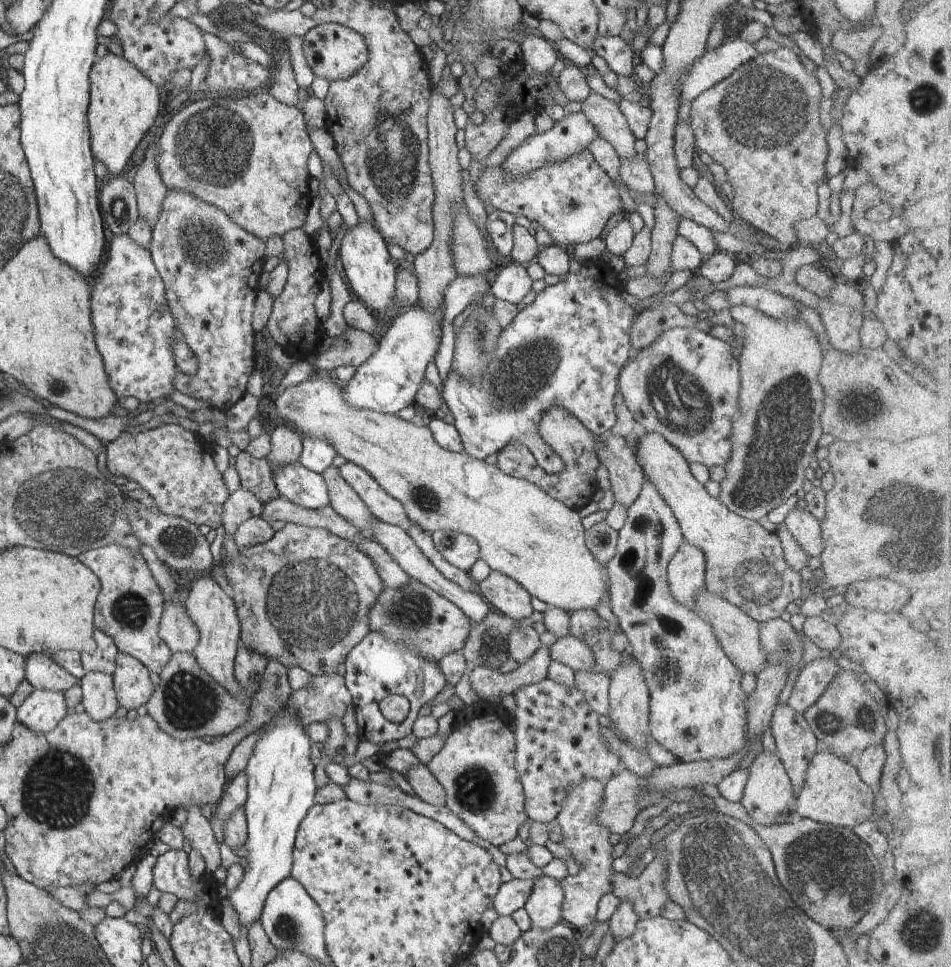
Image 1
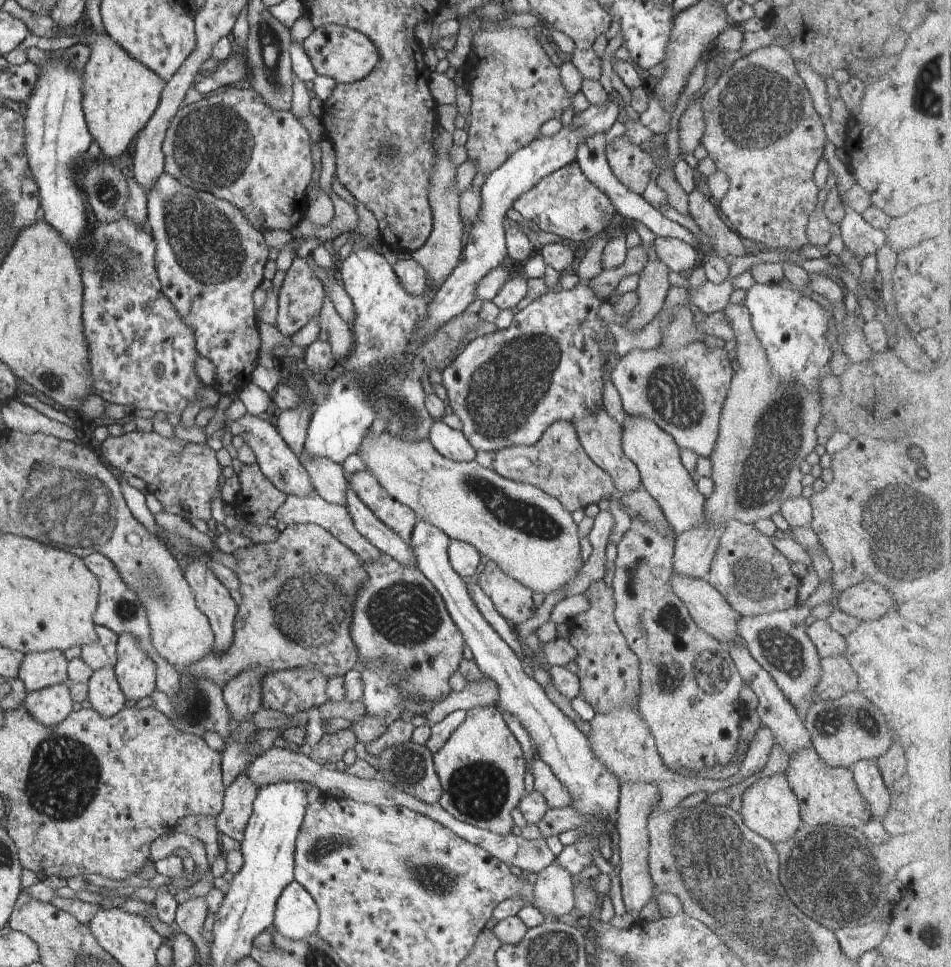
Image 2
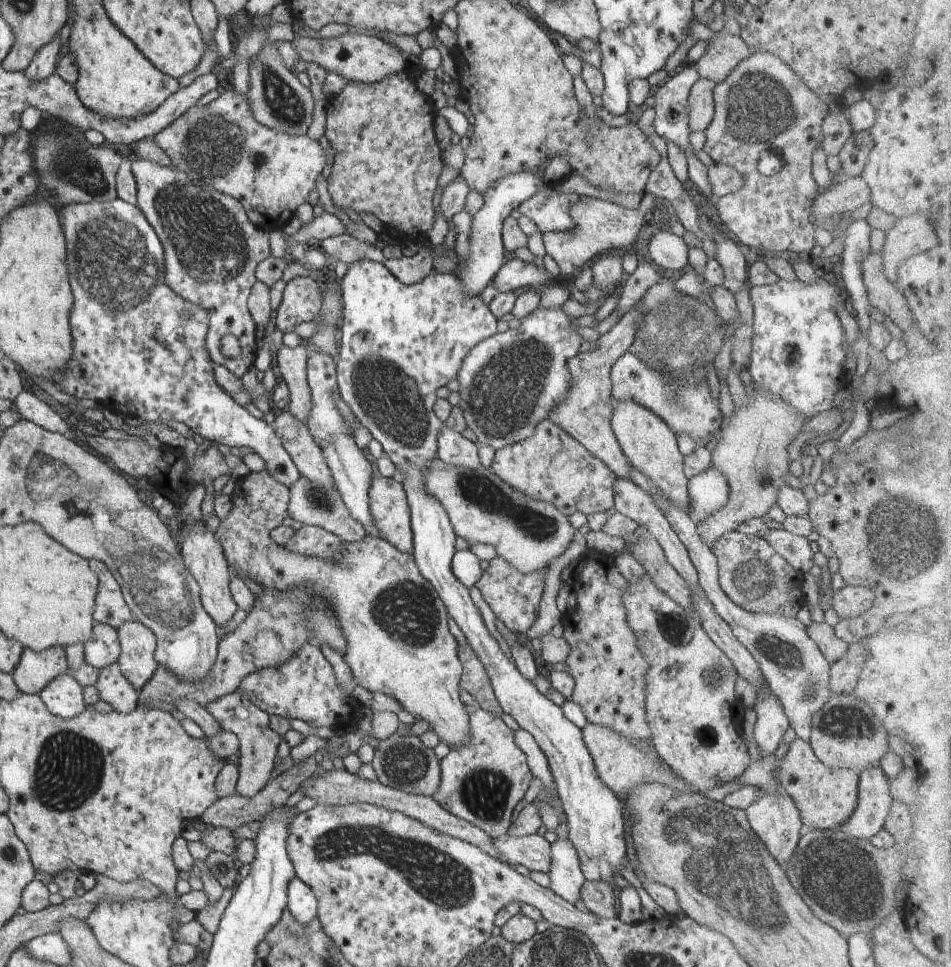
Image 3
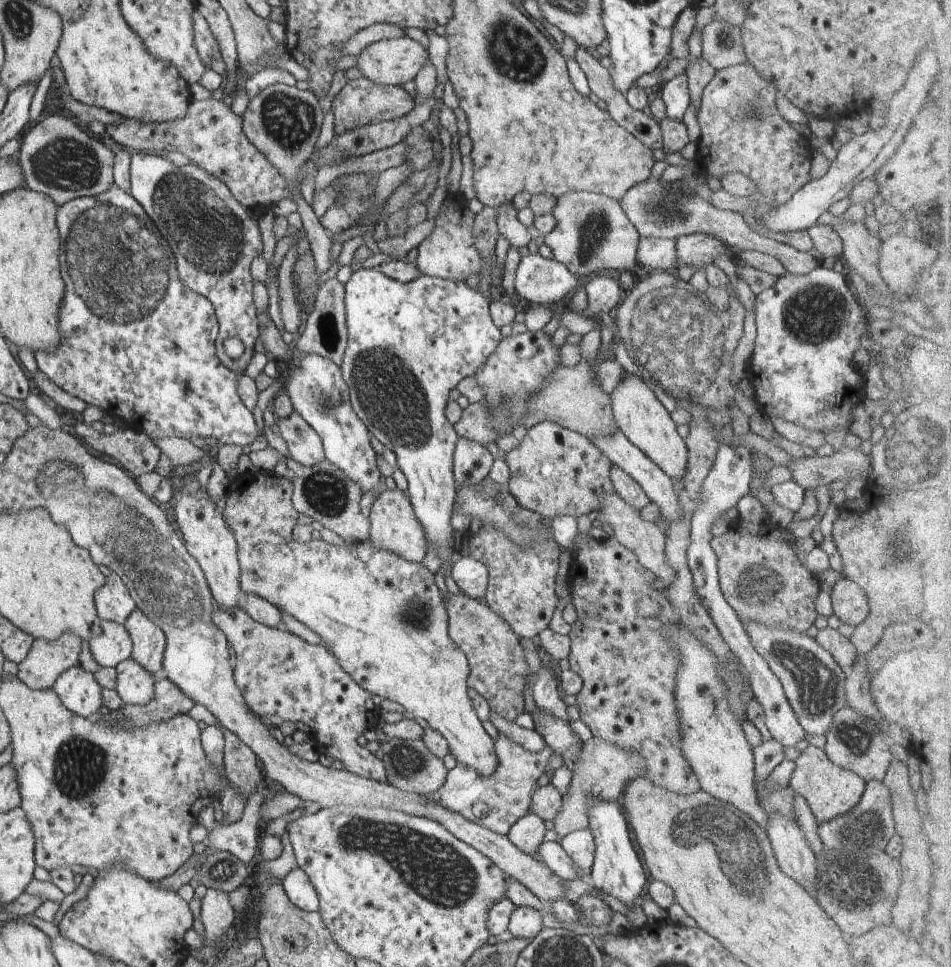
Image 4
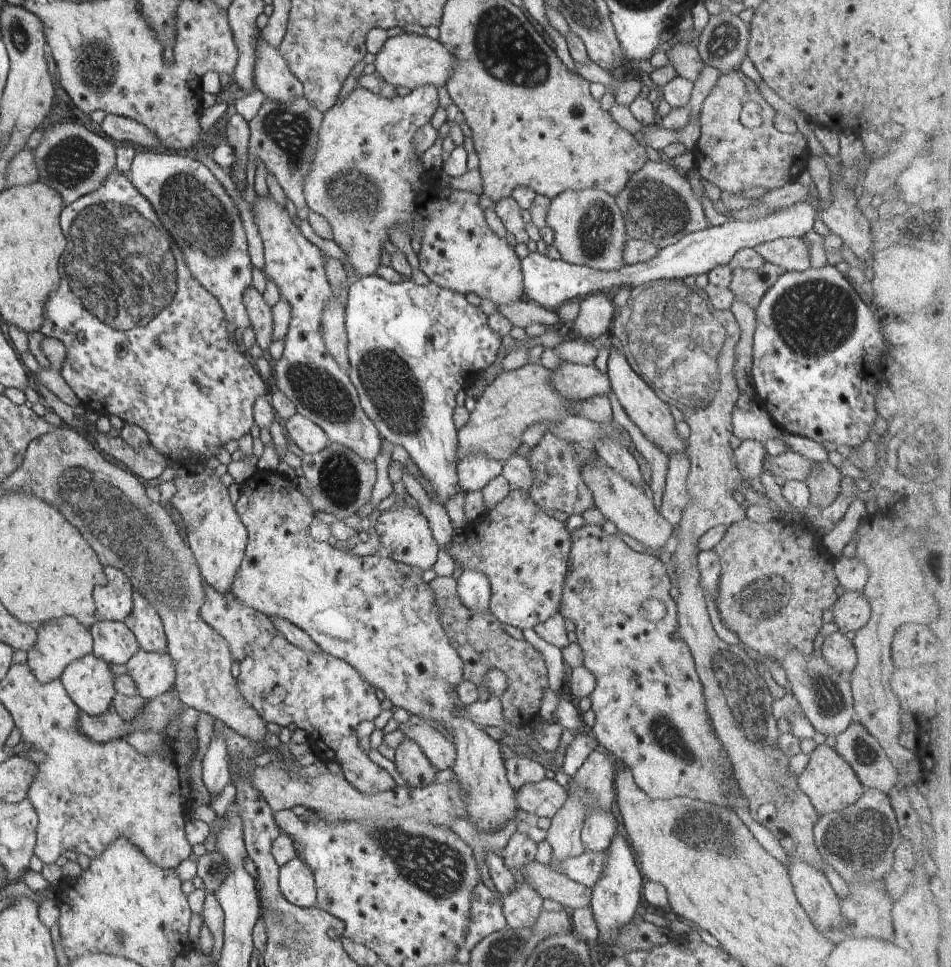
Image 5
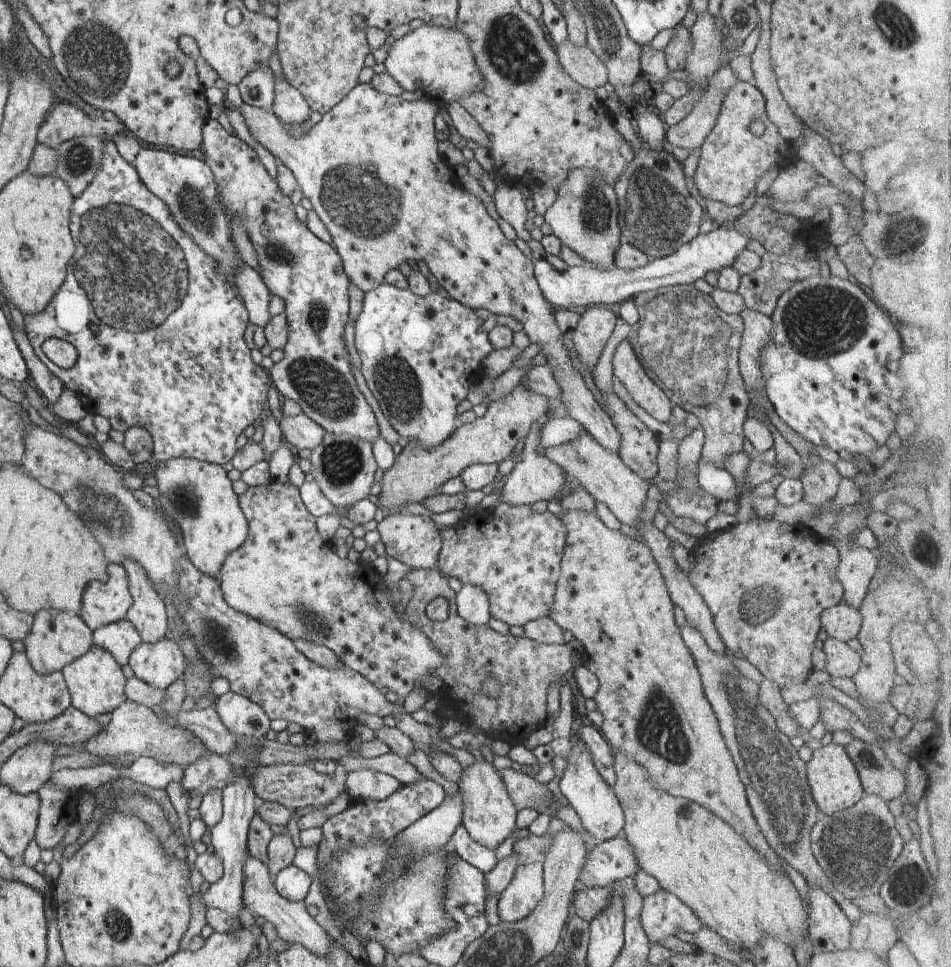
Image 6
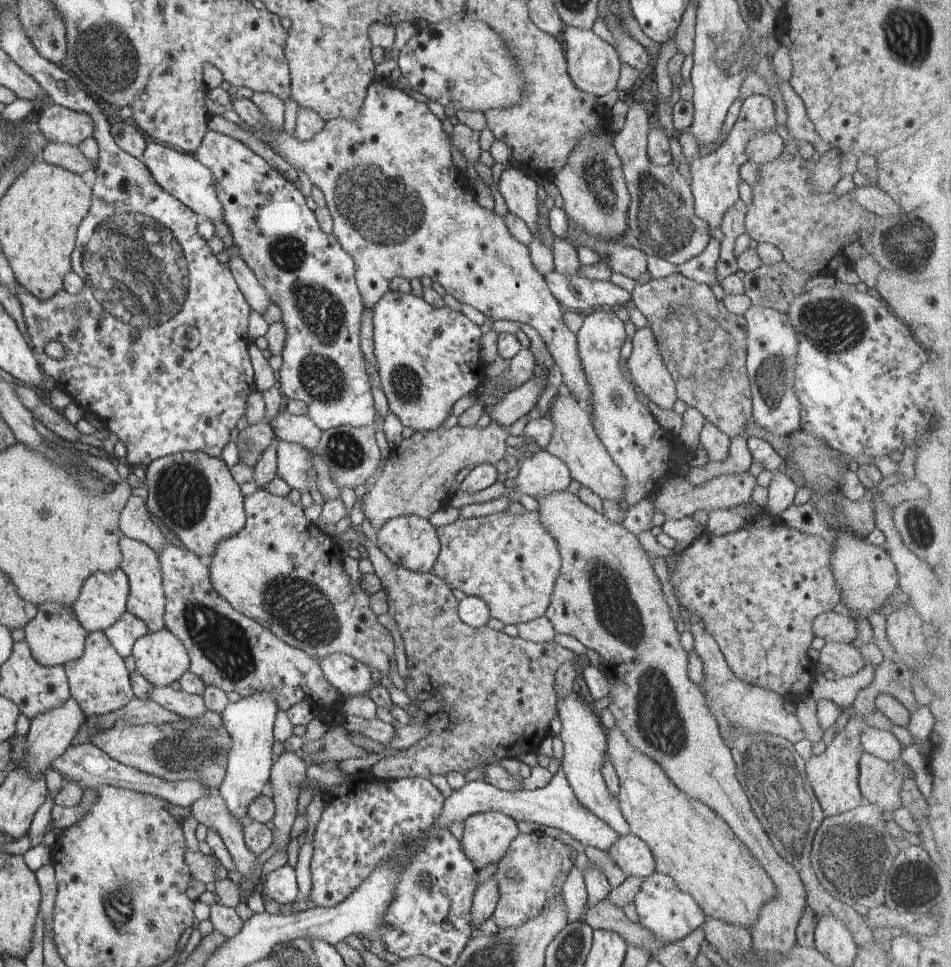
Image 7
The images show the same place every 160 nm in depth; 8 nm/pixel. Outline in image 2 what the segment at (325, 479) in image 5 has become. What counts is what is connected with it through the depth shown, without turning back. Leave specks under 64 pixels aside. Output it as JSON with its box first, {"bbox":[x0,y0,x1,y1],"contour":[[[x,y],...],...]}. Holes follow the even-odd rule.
{"bbox":[274,491,380,562],"contour":[[[315,491],[307,493],[305,496],[286,495],[285,502],[277,508],[274,516],[279,522],[285,525],[302,525],[309,523],[317,525],[334,536],[341,544],[344,544],[350,551],[356,554],[361,562],[378,561],[380,551],[370,542],[367,542],[355,530],[354,523],[348,515],[347,509],[343,505],[334,505],[324,501]]]}

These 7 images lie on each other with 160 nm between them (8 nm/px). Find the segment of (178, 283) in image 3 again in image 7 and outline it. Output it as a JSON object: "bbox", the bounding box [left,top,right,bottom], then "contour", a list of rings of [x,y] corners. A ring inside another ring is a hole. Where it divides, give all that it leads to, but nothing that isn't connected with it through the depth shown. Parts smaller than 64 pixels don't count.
{"bbox":[141,142,222,222],"contour":[[[147,142],[141,162],[147,167],[156,184],[191,209],[197,219],[213,222],[222,218],[222,208],[214,191],[212,174],[207,167],[197,162],[194,155],[177,152],[173,148],[160,146],[157,142]]]}

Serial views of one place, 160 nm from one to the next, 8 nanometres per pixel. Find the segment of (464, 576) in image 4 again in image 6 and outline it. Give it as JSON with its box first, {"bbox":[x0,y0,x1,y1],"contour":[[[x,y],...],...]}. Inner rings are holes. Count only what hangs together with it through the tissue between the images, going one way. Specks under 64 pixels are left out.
{"bbox":[456,585,490,625],"contour":[[[463,585],[456,593],[456,613],[469,625],[487,625],[490,606],[486,594],[473,585]]]}

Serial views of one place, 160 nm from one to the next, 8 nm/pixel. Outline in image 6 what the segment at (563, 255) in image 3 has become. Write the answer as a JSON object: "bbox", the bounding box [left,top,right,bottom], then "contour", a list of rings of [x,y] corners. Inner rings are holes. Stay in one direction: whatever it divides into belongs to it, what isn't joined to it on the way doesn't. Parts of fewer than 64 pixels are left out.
{"bbox":[543,169,621,269],"contour":[[[571,169],[558,186],[554,203],[544,212],[543,221],[549,224],[552,234],[560,240],[561,245],[570,248],[584,261],[587,261],[589,266],[595,266],[598,269],[614,267],[613,255],[621,243],[616,194],[612,185],[608,185],[595,169]]]}

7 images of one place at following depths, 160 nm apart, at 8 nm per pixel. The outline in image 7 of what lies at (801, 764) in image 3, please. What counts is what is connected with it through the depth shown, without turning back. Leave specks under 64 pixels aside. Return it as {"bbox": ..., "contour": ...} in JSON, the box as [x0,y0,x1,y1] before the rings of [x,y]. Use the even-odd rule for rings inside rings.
{"bbox":[804,715,864,818],"contour":[[[850,715],[843,730],[834,736],[825,750],[804,761],[806,781],[820,804],[824,818],[846,813],[863,802],[858,789],[858,762],[864,752],[860,745],[859,719],[857,715]]]}

